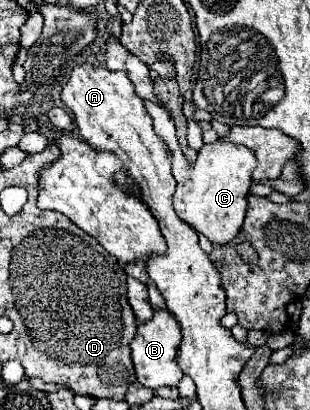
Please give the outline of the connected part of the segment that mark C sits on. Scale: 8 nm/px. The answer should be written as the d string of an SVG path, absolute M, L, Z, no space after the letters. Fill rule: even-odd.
M143 100L149 116L153 118L155 132L165 140L173 152L173 176L177 180L177 192L173 196L173 206L179 218L183 218L191 228L205 234L213 244L227 244L233 240L247 214L247 194L253 186L251 172L257 168L257 156L247 146L239 146L227 140L217 140L209 144L209 160L189 166L175 136L175 124L171 116L155 102Z

